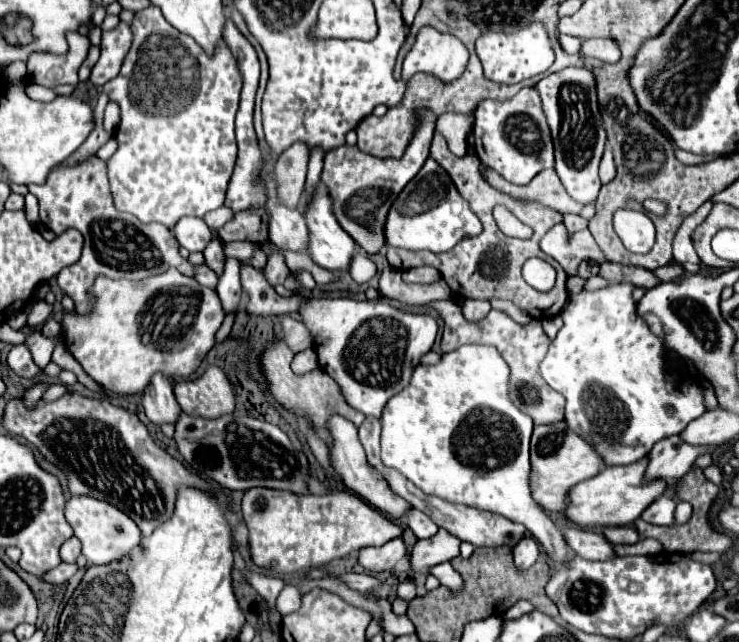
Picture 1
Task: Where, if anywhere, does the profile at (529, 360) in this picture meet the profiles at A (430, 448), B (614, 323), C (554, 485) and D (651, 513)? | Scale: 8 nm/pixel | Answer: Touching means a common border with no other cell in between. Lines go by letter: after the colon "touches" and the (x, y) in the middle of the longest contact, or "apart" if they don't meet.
A: touches (508, 378)
B: touches (545, 380)
C: touches (548, 424)
D: apart

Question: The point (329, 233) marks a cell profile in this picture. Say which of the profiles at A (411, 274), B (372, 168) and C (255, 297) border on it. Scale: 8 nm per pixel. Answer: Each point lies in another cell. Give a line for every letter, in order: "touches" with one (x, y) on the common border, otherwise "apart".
A: apart
B: touches (335, 217)
C: apart

